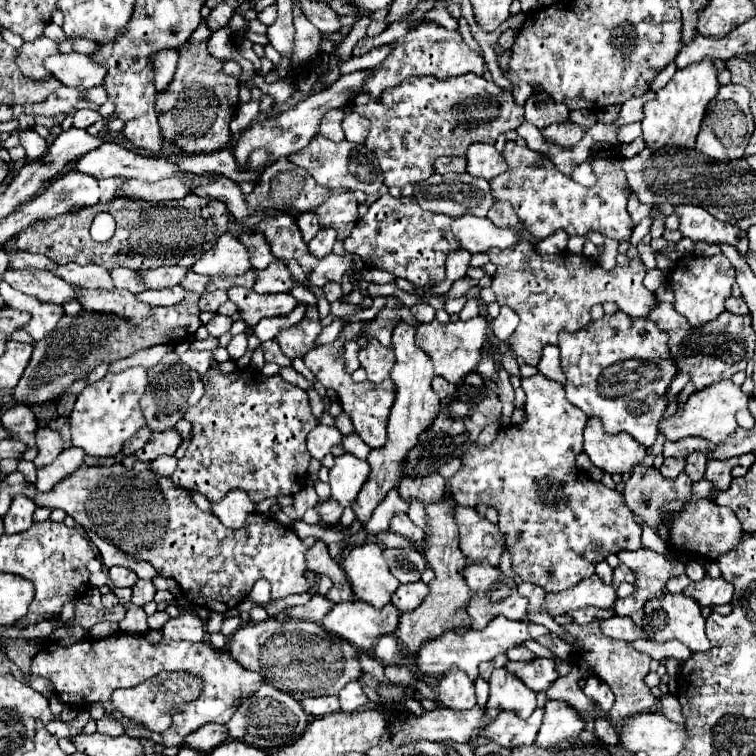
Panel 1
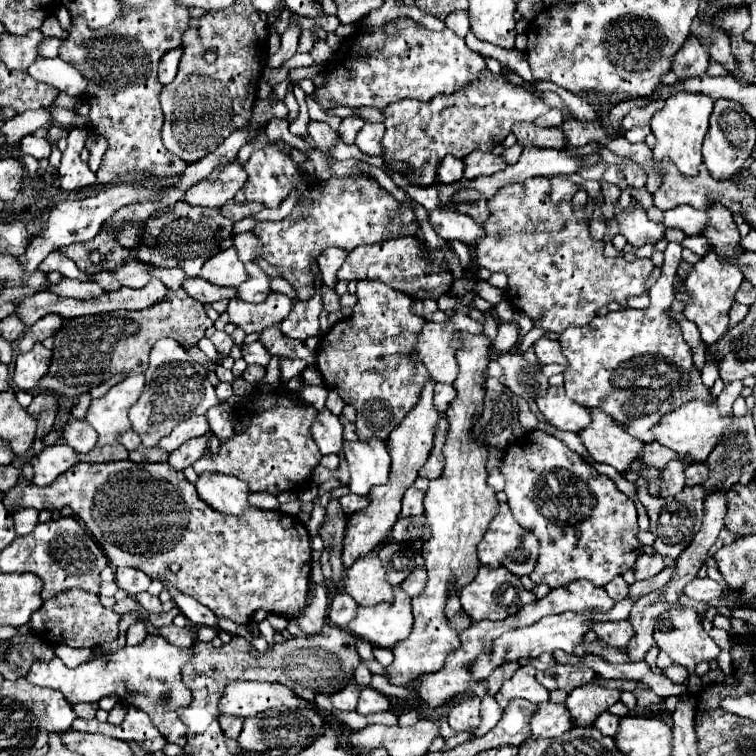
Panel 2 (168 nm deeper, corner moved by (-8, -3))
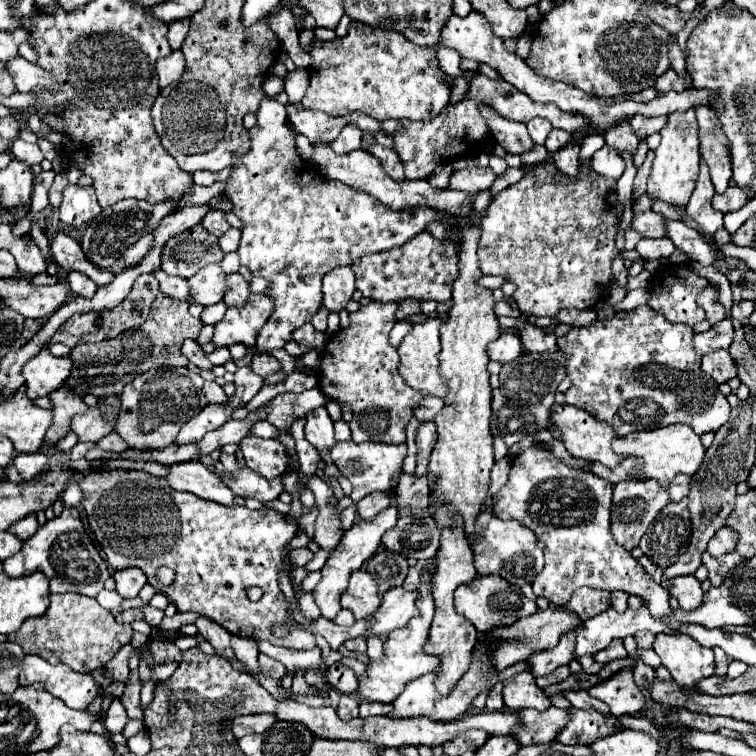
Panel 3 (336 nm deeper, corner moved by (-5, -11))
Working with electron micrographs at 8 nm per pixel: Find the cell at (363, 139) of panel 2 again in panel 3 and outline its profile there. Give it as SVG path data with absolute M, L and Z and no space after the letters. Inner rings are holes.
M375 143L375 145L369 147L369 153L371 153L373 157L377 157L377 161L383 165L385 173L387 173L393 181L405 181L403 163L401 163L401 159L399 159L399 155L397 155L395 151L385 149L385 147L381 147L379 143Z

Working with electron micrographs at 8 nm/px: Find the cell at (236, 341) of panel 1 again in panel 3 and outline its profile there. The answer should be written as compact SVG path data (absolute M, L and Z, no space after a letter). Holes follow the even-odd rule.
M255 355L251 363L251 371L255 371L261 377L269 377L281 373L281 365L273 355Z

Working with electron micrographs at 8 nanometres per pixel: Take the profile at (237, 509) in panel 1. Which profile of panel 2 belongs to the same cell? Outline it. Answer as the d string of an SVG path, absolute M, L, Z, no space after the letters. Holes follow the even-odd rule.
M200 475L196 491L214 511L226 515L242 515L248 509L250 489L232 475Z

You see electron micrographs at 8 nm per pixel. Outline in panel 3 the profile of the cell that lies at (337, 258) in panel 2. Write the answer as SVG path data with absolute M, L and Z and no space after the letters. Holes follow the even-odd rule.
M337 267L323 277L323 305L329 311L341 311L355 293L355 275L351 267Z

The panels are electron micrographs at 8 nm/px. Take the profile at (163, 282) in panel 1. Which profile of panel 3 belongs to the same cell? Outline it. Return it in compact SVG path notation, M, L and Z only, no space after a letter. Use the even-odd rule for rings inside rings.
M57 233L51 241L51 253L55 263L63 269L63 271L79 271L87 277L91 277L97 285L109 283L113 279L113 271L101 271L97 269L85 255L83 249L79 247L79 241L73 239L67 233Z

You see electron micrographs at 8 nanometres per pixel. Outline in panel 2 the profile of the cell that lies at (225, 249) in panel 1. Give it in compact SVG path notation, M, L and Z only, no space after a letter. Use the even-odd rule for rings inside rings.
M230 247L214 255L214 259L208 259L200 271L200 277L220 287L240 287L248 279L248 273L238 257L238 251Z

